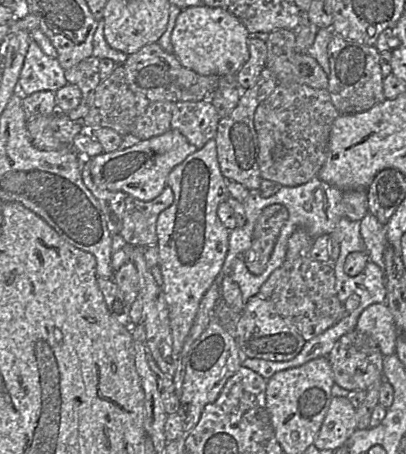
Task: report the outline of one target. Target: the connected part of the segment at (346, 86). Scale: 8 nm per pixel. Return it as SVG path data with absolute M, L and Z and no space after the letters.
M333 34L327 54L330 67L327 91L339 114L361 113L386 100L379 52L375 46L365 46Z

